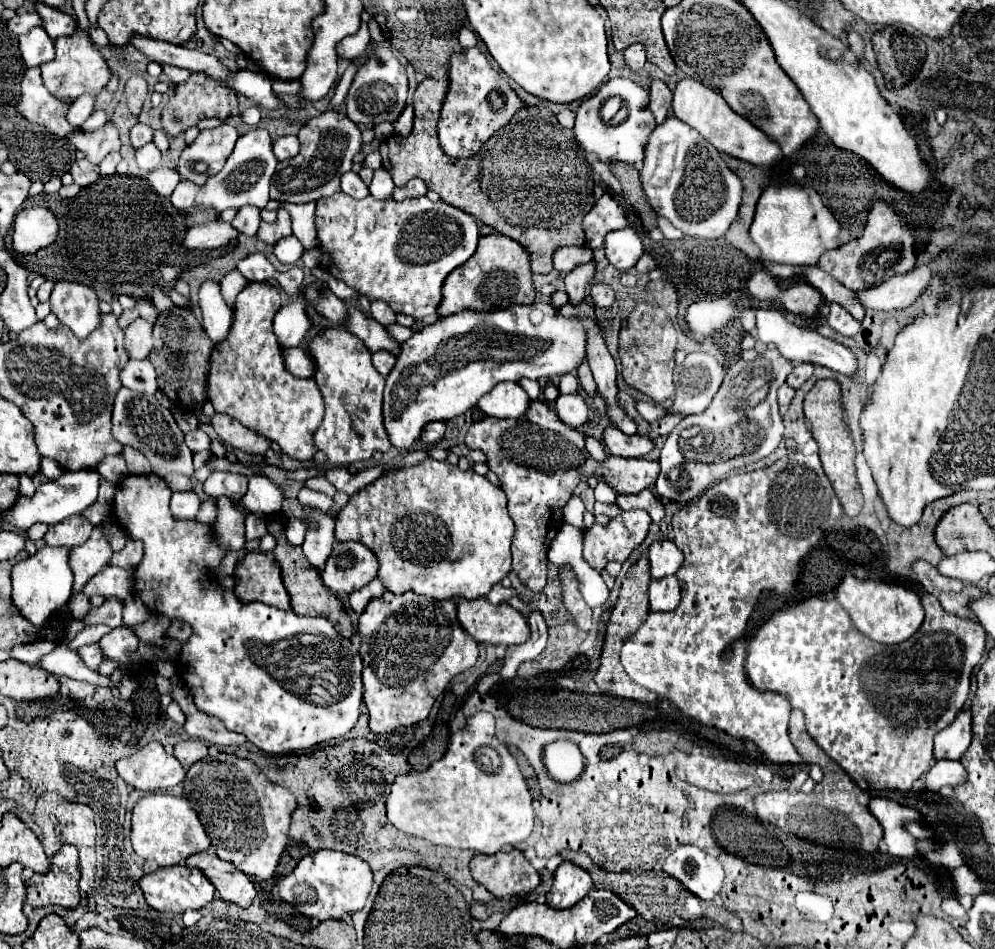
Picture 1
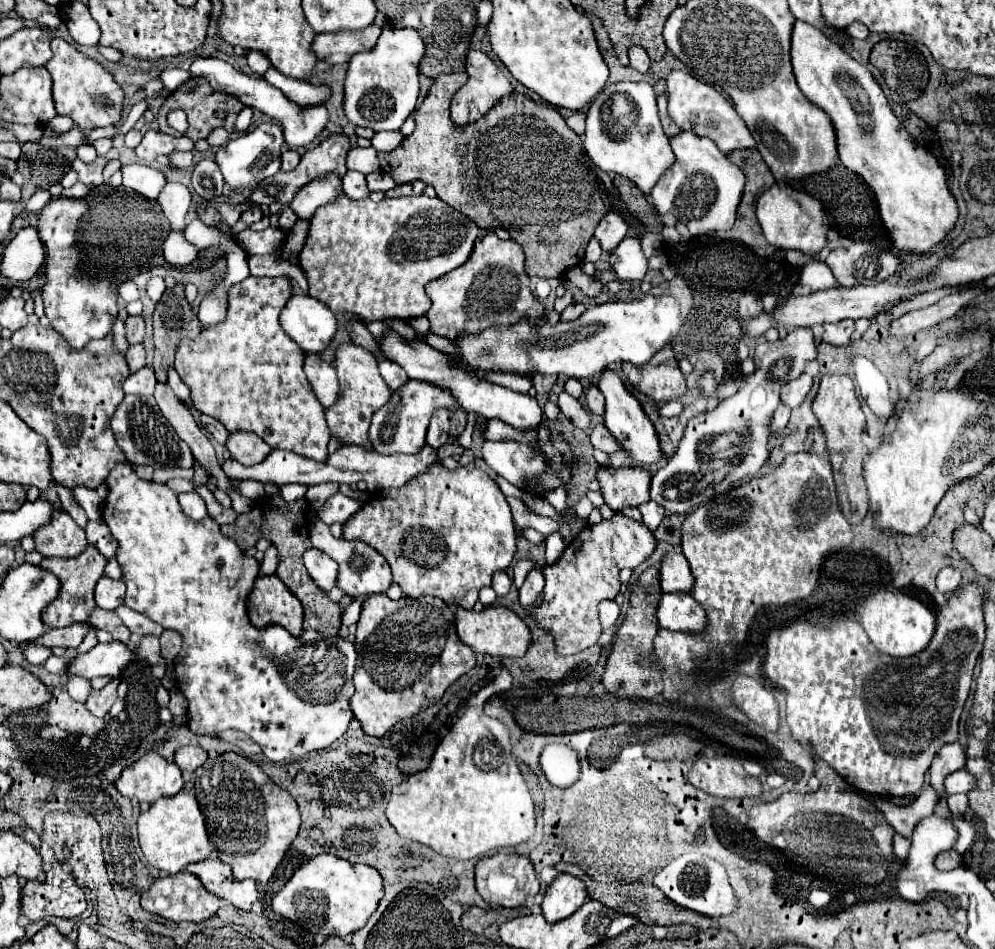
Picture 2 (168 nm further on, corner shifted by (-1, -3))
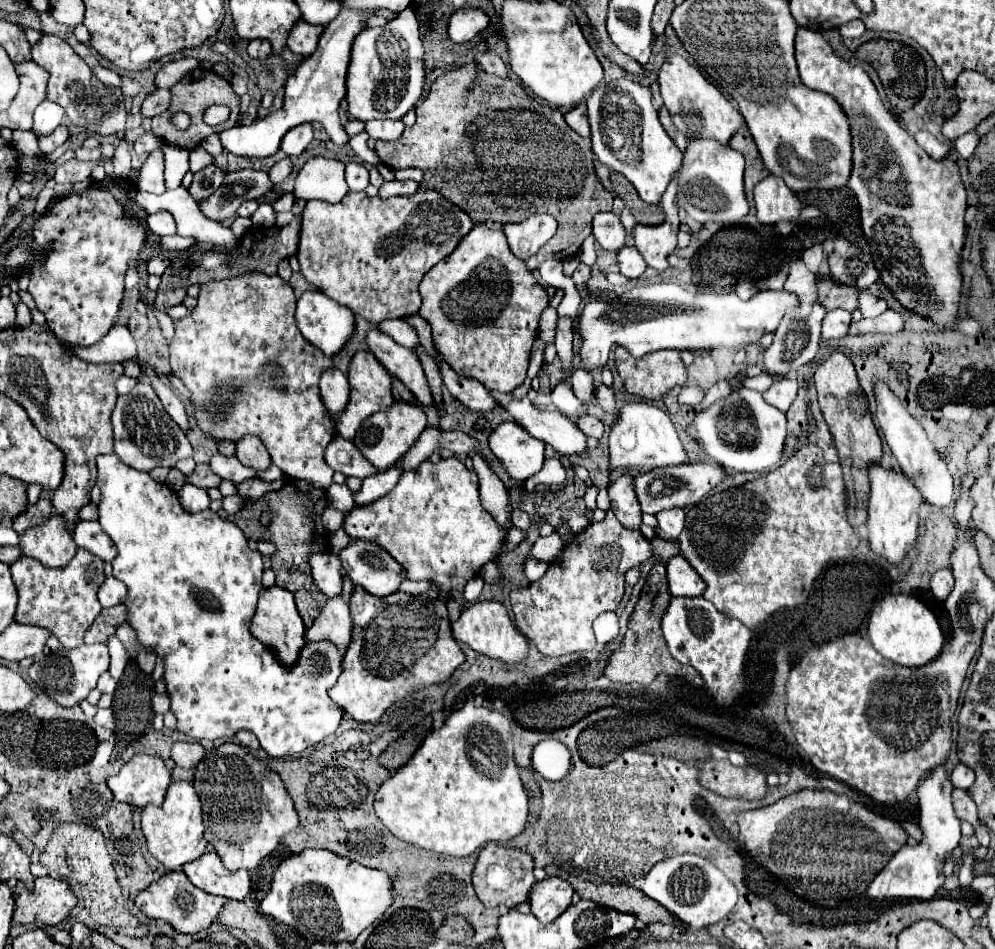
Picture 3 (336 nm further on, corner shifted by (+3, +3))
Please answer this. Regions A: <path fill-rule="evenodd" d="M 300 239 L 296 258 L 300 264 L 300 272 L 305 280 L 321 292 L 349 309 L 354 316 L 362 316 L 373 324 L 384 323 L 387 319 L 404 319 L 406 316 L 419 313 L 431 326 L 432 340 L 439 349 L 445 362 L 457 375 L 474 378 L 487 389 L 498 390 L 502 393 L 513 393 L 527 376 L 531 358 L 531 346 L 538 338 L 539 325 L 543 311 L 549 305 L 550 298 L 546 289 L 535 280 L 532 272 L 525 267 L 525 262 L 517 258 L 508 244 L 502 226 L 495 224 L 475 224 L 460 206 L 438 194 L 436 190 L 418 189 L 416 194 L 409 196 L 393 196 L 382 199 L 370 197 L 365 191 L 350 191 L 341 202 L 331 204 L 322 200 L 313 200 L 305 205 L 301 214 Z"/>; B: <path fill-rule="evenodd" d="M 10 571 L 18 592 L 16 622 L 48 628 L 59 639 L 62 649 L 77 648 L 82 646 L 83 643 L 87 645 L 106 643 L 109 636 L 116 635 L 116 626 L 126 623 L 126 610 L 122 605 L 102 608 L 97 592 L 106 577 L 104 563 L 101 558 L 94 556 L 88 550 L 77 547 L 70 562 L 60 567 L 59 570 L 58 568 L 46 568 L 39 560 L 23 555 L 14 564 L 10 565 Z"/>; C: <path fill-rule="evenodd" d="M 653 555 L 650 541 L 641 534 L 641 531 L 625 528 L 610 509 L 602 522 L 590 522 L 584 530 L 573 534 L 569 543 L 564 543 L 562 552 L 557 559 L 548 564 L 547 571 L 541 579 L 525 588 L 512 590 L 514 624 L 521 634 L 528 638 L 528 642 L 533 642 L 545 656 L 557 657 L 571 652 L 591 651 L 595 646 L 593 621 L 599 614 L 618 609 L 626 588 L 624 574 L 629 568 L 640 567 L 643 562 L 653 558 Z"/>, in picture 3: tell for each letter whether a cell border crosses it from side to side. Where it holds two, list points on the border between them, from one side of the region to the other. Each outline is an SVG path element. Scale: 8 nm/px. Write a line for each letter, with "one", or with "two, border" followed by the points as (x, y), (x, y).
A: two, border (476, 224), (451, 253), (435, 263), (422, 276), (418, 283), (421, 298), (418, 311)
B: two, border (102, 608), (84, 632), (84, 642)
C: one

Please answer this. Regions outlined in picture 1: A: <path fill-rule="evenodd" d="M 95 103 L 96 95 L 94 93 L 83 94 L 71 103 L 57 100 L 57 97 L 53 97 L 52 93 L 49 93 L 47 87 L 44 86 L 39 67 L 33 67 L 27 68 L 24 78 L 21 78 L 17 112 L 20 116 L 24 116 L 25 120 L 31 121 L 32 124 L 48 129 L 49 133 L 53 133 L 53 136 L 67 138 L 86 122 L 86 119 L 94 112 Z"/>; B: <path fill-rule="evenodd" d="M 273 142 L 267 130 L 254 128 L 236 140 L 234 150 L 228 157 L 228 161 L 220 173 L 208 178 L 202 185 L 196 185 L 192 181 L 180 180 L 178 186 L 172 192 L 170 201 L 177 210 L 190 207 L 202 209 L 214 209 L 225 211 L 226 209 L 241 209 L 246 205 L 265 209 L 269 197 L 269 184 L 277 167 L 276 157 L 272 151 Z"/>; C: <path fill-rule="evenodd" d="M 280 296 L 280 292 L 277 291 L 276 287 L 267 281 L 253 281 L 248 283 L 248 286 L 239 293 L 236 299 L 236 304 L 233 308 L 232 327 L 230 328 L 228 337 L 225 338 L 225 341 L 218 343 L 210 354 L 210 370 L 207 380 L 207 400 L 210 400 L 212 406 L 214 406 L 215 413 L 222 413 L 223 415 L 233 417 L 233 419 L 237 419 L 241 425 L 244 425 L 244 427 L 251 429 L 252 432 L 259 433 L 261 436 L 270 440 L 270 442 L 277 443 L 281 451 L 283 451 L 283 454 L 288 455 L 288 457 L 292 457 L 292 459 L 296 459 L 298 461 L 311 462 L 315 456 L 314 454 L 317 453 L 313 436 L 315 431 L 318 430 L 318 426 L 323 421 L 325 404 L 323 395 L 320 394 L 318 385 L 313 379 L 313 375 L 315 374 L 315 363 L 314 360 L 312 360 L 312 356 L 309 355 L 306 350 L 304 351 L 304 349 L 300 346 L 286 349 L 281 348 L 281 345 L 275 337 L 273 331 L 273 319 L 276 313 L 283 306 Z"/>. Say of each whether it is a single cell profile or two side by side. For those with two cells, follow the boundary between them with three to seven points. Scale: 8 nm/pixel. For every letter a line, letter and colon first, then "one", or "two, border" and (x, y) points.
A: two, border (70, 103), (66, 117), (72, 125), (78, 128)
B: one
C: two, border (283, 349), (282, 359), (284, 366), (296, 376), (312, 378)

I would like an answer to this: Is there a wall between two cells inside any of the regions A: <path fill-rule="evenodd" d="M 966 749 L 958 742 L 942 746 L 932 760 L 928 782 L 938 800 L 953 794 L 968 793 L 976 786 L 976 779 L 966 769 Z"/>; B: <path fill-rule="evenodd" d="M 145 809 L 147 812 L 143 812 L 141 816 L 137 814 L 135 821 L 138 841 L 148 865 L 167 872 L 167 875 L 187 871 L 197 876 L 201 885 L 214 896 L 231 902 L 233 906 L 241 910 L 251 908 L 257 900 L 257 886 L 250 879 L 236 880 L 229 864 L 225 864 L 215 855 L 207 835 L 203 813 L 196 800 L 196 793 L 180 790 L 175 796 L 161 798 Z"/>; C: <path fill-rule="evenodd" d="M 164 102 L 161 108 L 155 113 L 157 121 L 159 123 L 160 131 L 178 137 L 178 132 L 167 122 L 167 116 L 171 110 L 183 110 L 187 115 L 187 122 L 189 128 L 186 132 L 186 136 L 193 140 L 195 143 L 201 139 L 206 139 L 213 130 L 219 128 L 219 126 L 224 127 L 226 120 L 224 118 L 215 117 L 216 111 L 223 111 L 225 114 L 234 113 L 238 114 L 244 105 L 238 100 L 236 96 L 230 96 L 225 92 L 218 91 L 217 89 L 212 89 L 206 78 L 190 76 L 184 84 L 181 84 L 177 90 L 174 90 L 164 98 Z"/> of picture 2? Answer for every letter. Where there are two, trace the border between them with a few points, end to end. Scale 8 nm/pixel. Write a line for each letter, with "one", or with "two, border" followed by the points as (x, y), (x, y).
A: two, border (963, 769), (953, 771), (944, 779), (944, 788), (948, 795)
B: two, border (214, 854), (212, 853), (201, 861), (190, 863), (185, 868), (186, 870)
C: one

